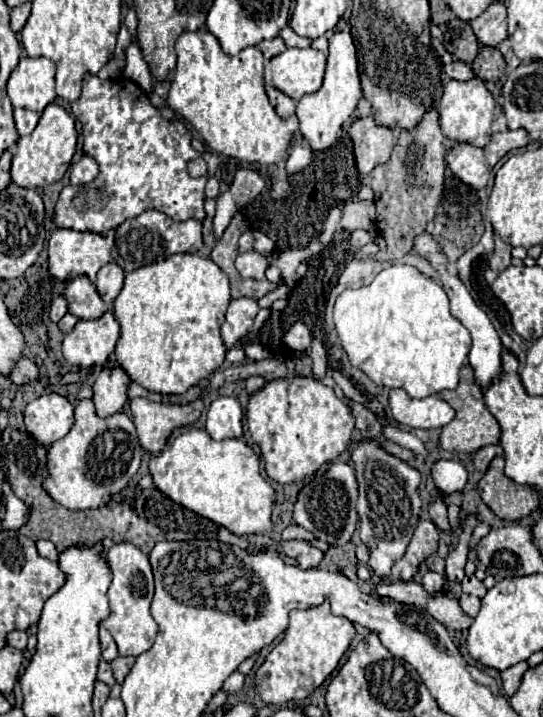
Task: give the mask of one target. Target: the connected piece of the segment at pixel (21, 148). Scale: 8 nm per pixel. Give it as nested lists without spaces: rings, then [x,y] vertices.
[[[50,103],[44,109],[36,129],[30,135],[20,137],[16,143],[16,153],[12,157],[12,181],[18,187],[26,187],[26,189],[46,187],[60,181],[70,167],[72,155],[76,151],[76,139],[78,135],[76,135],[74,119],[60,105]]]

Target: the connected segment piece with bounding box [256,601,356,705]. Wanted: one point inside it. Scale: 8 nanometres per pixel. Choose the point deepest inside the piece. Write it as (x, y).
(315, 640)

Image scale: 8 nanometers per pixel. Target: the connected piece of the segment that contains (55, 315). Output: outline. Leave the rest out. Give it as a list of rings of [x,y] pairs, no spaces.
[[[60,295],[60,297],[56,297],[54,301],[52,301],[52,309],[50,309],[50,319],[54,321],[54,323],[58,323],[64,315],[66,315],[66,311],[68,311],[68,307],[66,307],[66,299]]]

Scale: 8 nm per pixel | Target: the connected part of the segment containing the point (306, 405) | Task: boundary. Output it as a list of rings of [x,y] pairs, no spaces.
[[[284,377],[264,385],[250,397],[248,429],[264,457],[264,471],[270,479],[288,485],[314,475],[324,463],[334,461],[348,449],[354,415],[334,391],[312,377]]]

